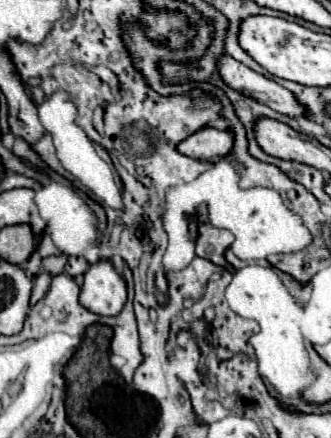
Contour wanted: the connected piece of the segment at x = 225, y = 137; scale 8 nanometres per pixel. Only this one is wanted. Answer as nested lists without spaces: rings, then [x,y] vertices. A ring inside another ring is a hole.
[[[200,129],[192,133],[192,137],[186,137],[176,147],[182,155],[198,159],[198,161],[210,161],[212,157],[224,157],[232,149],[232,135],[228,131],[218,129]]]

